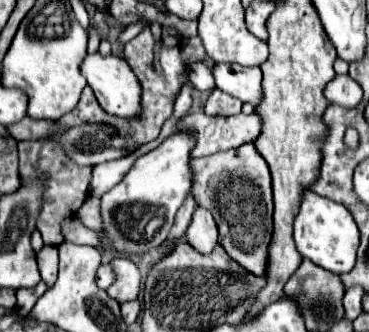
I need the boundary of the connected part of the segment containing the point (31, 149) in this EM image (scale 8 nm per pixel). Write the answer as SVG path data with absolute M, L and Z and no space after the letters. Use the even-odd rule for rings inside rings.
M50 138L44 140L22 140L18 142L18 152L20 152L20 178L28 180L32 178L32 174L40 176L48 176L46 180L46 192L44 192L44 202L42 202L42 212L38 218L38 230L42 234L44 244L52 244L58 246L62 242L62 222L66 218L76 216L78 208L84 204L84 200L88 198L88 184L90 184L90 176L92 176L92 166L78 166L76 162L72 162L62 146Z

